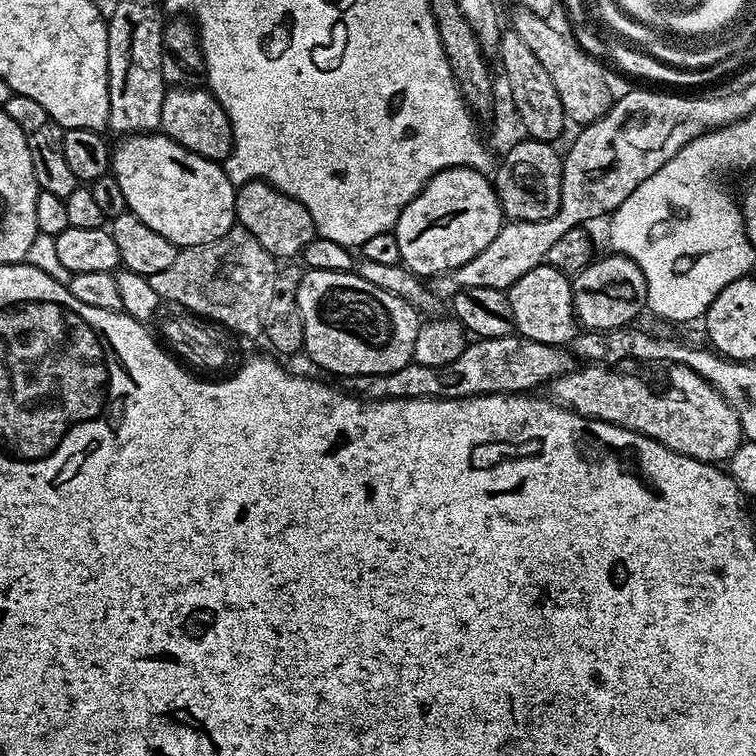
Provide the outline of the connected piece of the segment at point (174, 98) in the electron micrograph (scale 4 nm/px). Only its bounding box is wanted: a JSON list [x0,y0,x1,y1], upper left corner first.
[160,87,232,162]

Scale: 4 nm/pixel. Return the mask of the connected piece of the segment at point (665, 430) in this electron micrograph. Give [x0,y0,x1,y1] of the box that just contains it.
[550,364,744,465]

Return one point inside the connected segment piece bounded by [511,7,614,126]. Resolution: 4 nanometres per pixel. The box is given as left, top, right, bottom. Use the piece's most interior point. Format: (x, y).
(579, 78)

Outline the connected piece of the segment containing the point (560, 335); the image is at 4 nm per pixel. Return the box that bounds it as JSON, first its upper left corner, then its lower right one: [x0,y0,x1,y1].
[507,262,578,346]

